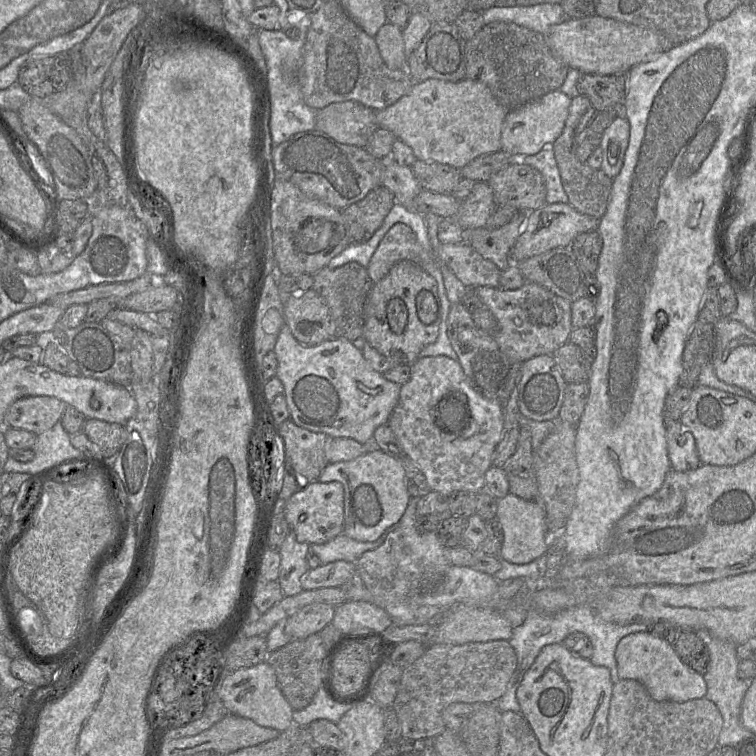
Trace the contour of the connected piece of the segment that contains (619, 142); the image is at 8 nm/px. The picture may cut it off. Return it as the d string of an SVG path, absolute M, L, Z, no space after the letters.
M617 115L606 129L600 146L603 155L601 170L611 179L621 171L629 144L630 125L624 115Z

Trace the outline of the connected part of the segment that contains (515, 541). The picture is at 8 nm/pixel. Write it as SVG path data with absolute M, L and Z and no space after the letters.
M487 490L479 493L477 514L485 521L494 517L499 521L504 540L499 557L513 564L527 564L543 557L548 551L547 525L543 508L537 502L527 501L512 493L496 499Z

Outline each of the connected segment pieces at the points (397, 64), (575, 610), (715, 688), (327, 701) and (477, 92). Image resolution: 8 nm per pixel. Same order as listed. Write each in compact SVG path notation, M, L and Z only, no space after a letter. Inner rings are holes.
M386 22L374 36L374 39L388 68L392 70L407 69L407 55L401 28Z
M573 606L562 610L556 614L543 614L535 609L529 609L526 613L524 622L513 628L510 639L508 640L513 647L517 656L517 666L512 674L505 693L496 700L496 706L501 711L513 711L521 713L521 708L516 696L517 689L527 672L533 664L535 658L541 649L550 644L562 643L563 640L571 633L580 632L585 634L593 646L593 654L589 658L590 662L595 666L603 666L610 670L610 677L613 684L621 679L617 673L617 665L615 660L615 650L619 641L625 636L637 632L647 632L645 623L632 623L628 625L619 625L603 620L595 611L587 606Z
M700 630L695 633L708 647L710 655L706 672L703 675L707 686L705 698L712 701L718 707L723 718L718 746L735 747L742 741L755 736L742 725L740 719L742 701L749 687L750 680L744 680L738 676L739 658L737 657L736 646L734 644L721 640L706 630Z
M320 688L307 707L293 711L293 721L299 727L308 727L318 719L337 723L350 708L351 706L339 703L328 691Z
M465 78L459 82L450 82L428 79L415 83L394 104L376 111L376 122L379 128L391 131L397 139L411 147L417 160L438 162L460 170L482 155L501 150L503 124L508 113L494 97L491 90L477 80Z

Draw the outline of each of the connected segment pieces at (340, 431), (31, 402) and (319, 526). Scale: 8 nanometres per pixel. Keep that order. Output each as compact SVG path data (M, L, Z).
M285 324L273 349L278 360L278 377L284 386L284 395L290 411L290 419L298 426L312 432L334 438L352 438L363 444L371 444L374 431L386 424L395 408L401 385L387 380L383 373L374 370L363 356L359 343L342 337L334 337L315 346L301 344Z
M50 396L23 397L9 406L4 427L22 429L40 435L61 421L69 406Z
M338 481L303 483L303 486L284 502L285 518L297 541L307 544L323 544L343 533L344 488Z

